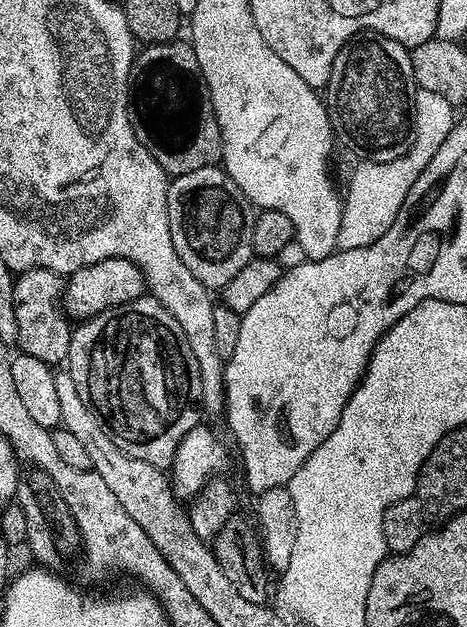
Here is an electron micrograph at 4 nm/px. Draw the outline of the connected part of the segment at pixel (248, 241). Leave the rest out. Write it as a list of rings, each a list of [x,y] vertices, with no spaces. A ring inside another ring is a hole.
[[[207,165],[171,178],[168,183],[168,218],[170,239],[174,239],[178,259],[190,267],[190,275],[209,291],[224,289],[254,256],[254,206],[223,168]]]

